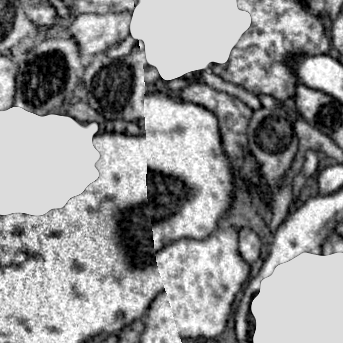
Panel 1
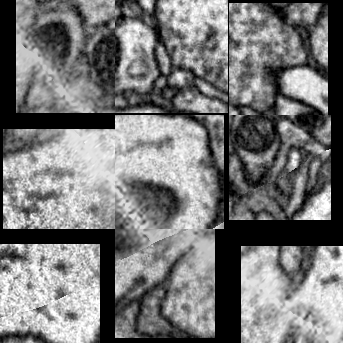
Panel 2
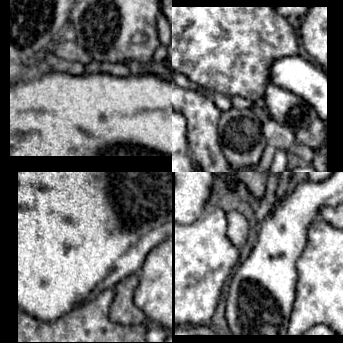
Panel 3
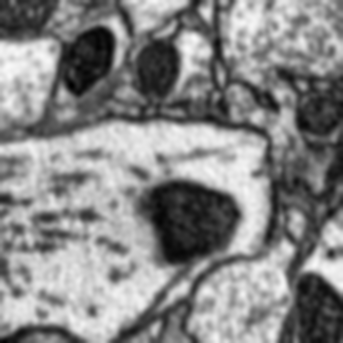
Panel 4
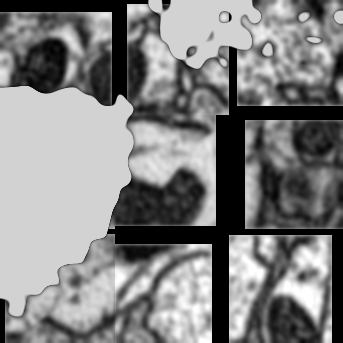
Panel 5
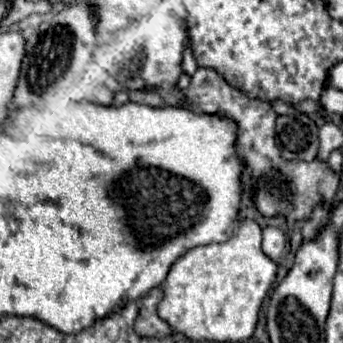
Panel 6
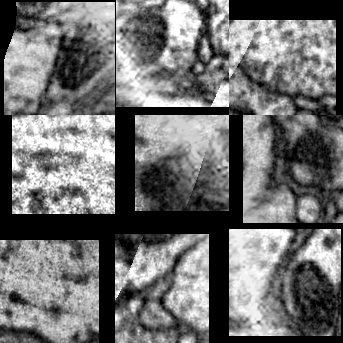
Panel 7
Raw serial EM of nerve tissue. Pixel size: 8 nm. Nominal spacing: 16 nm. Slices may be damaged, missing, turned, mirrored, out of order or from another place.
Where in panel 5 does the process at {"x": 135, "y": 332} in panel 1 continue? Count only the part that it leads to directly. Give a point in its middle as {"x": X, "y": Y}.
{"x": 136, "y": 335}

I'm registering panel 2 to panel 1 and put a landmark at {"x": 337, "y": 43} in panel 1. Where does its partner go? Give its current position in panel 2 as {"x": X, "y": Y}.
{"x": 314, "y": 53}

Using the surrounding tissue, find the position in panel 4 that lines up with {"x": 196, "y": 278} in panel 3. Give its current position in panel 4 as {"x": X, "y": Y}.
{"x": 260, "y": 311}

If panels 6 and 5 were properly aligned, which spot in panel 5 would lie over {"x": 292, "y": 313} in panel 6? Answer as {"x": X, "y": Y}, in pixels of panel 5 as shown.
{"x": 286, "y": 315}

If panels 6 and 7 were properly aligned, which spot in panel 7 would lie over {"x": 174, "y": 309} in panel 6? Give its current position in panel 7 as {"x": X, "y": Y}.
{"x": 179, "y": 300}

